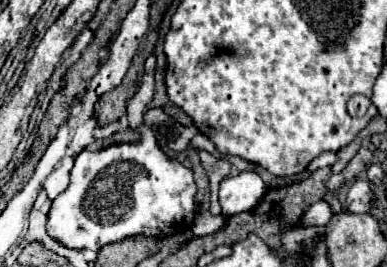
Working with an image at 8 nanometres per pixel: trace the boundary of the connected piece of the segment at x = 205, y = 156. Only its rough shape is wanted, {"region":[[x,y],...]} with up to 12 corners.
{"region":[[199,150],[211,186],[211,214],[221,214],[219,184],[231,170],[229,160]]}

